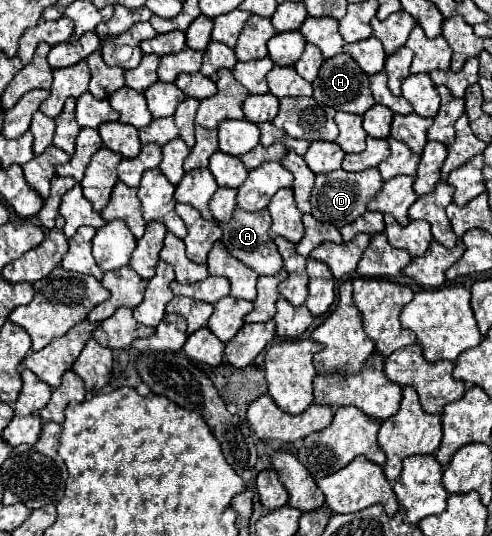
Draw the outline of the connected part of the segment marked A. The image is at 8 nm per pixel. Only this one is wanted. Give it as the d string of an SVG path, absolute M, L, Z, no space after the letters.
M241 208L235 210L233 218L229 222L217 222L219 228L223 230L221 242L227 248L231 256L247 264L251 270L255 270L259 276L273 276L283 268L281 254L277 252L275 242L269 238L269 228L271 228L271 216L267 210L263 212L245 212Z

